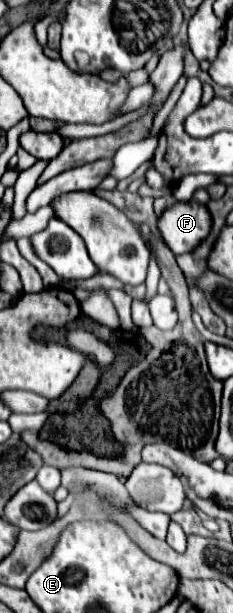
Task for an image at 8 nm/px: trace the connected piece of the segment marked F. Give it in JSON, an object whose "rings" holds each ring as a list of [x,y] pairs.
{"rings":[[[197,200],[173,202],[157,220],[161,238],[173,254],[185,254],[193,250],[207,234],[211,226],[211,214],[207,206]]]}

